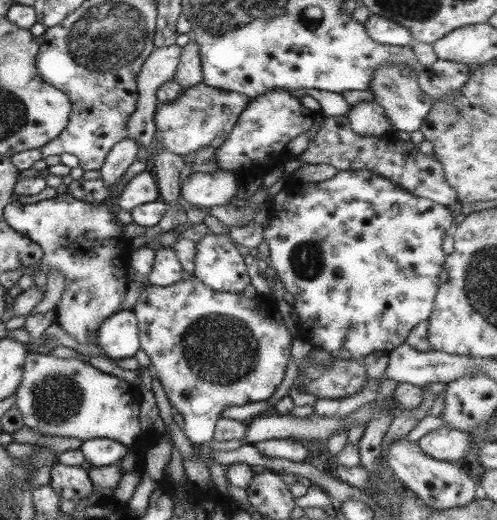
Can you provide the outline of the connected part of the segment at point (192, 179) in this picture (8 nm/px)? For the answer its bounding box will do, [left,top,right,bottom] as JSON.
[180,169,237,209]

